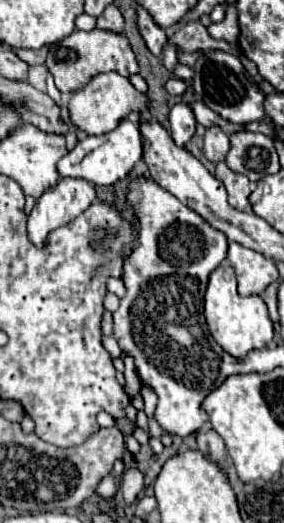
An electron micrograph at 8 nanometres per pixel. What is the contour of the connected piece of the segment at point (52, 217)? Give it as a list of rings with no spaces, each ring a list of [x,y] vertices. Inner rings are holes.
[[[61,179],[53,189],[45,191],[43,197],[35,203],[31,215],[27,217],[27,235],[31,243],[39,249],[47,247],[47,235],[67,223],[71,223],[77,215],[81,215],[93,201],[97,201],[95,187],[85,179]]]

